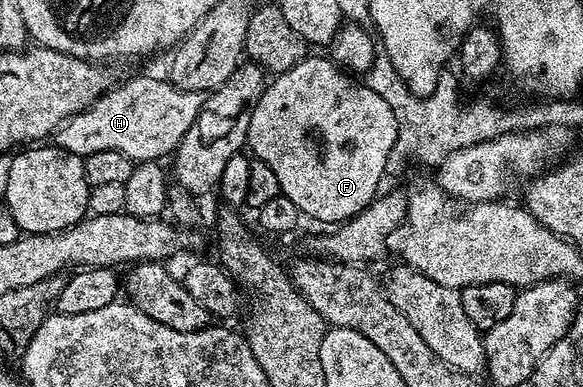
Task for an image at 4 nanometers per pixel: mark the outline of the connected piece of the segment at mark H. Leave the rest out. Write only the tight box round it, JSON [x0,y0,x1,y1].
[56,75,203,163]

